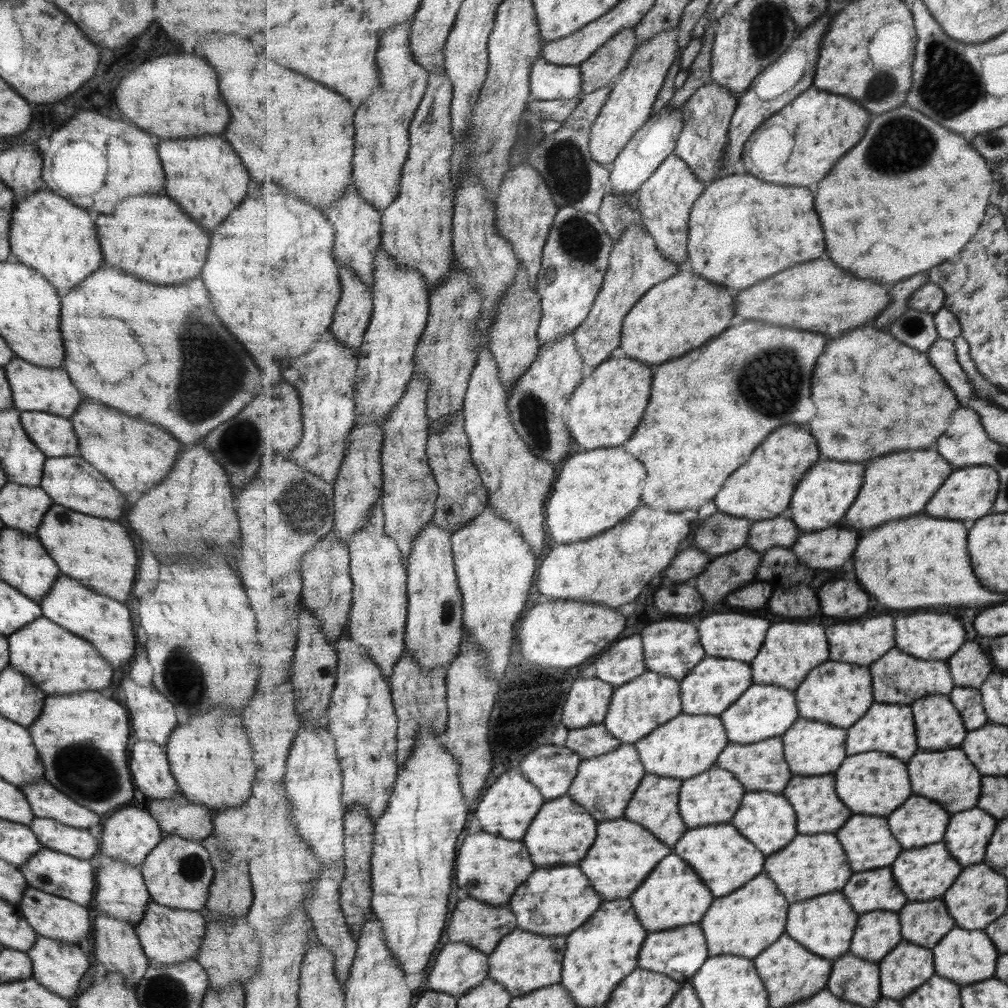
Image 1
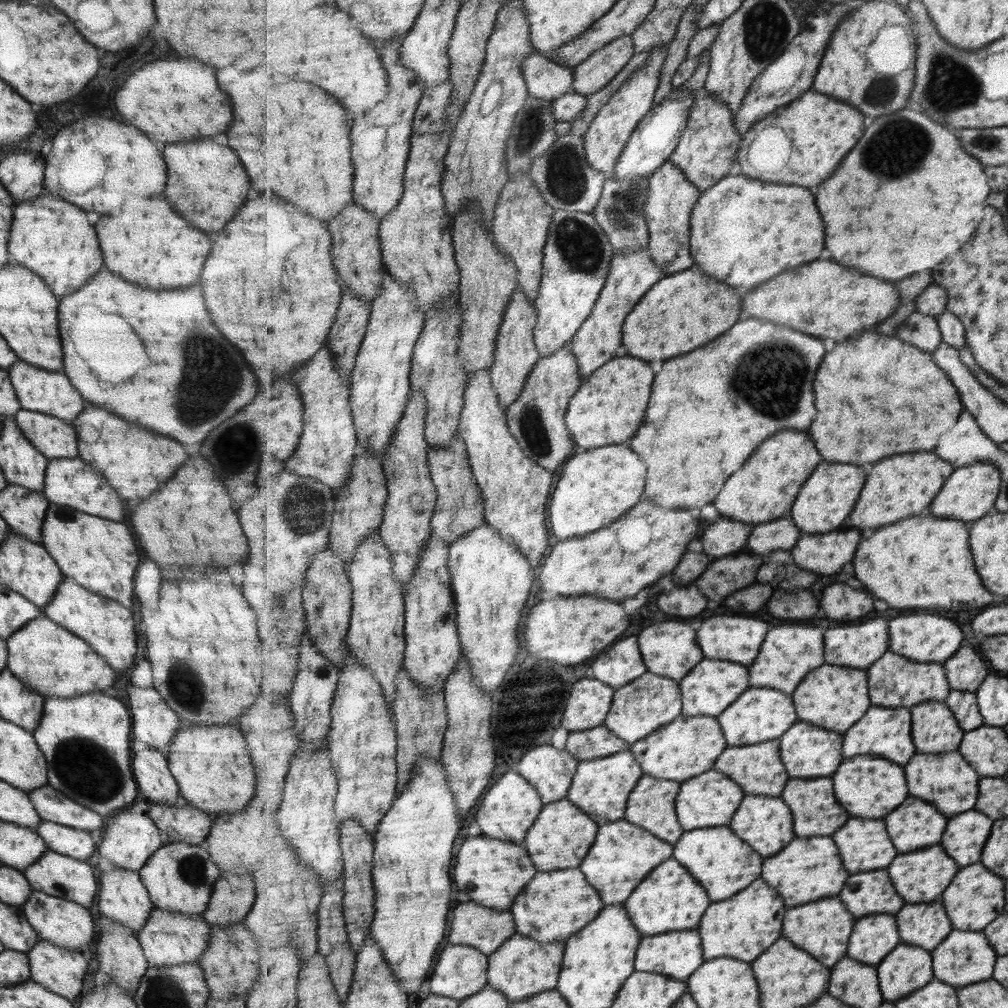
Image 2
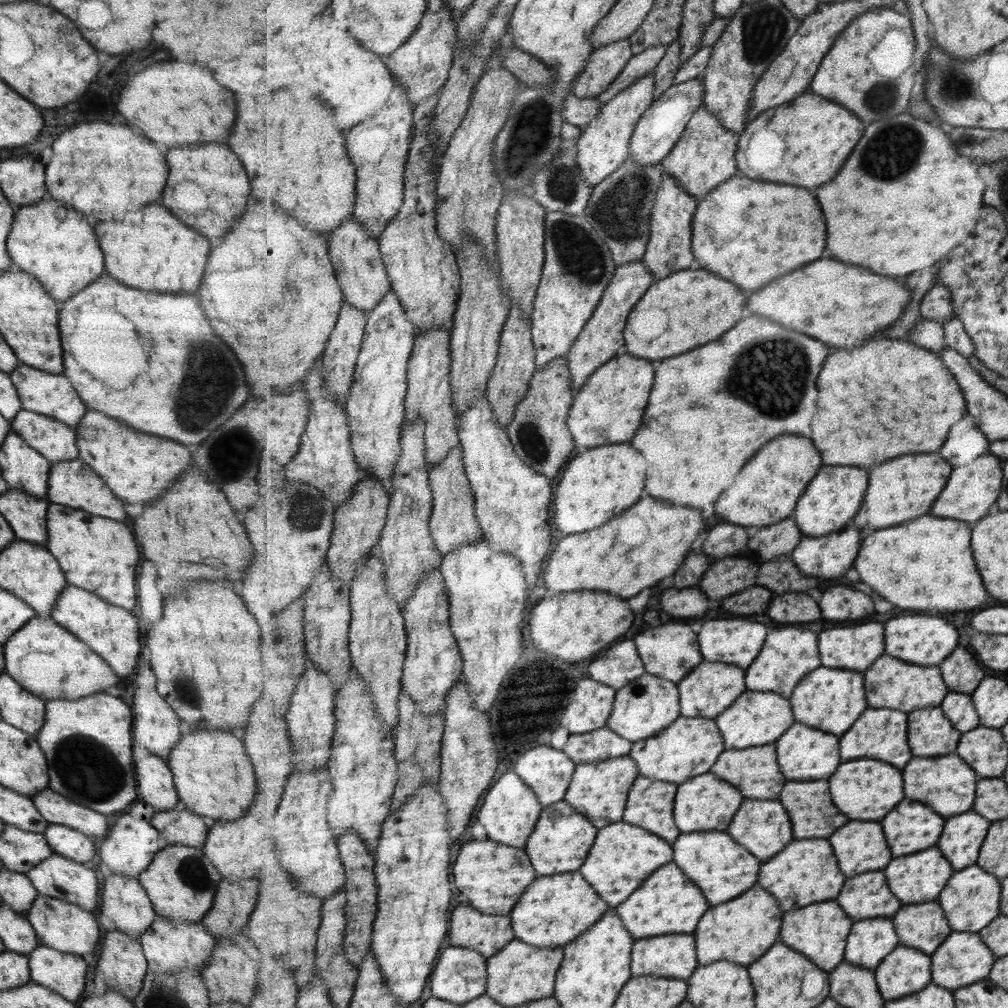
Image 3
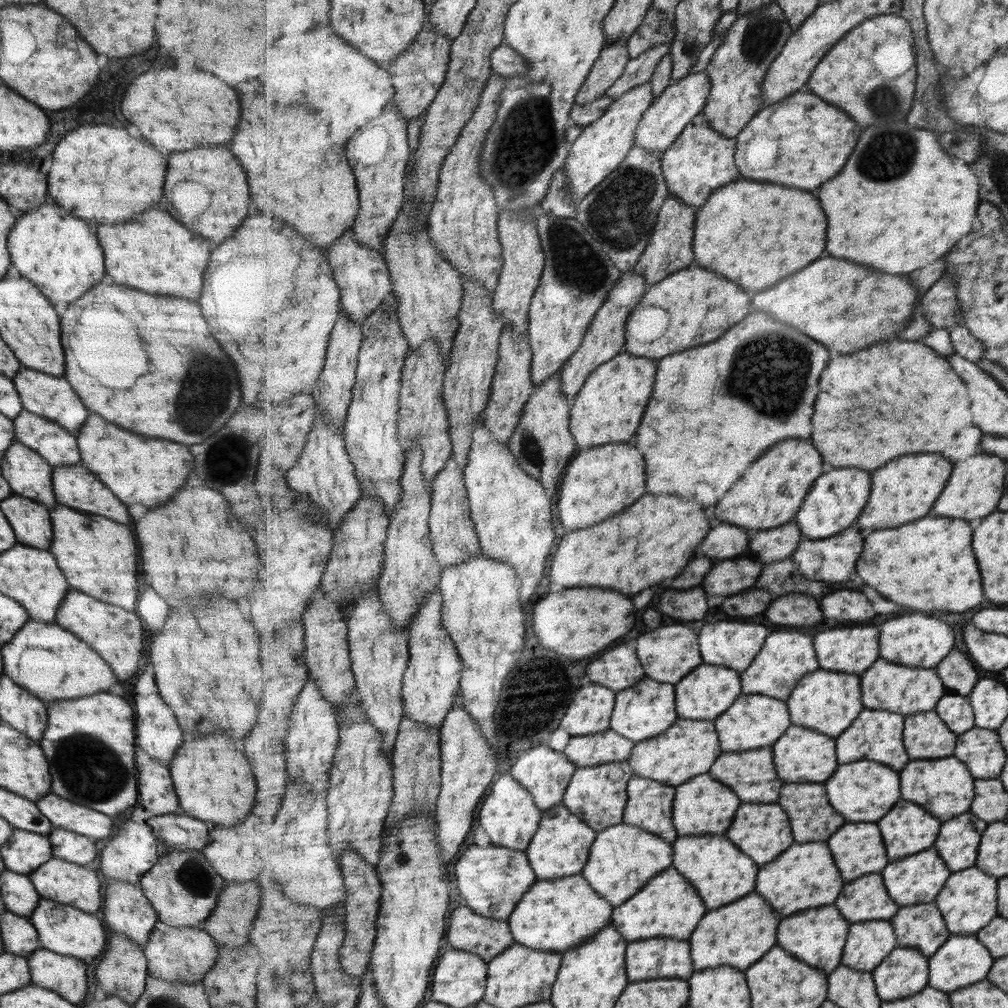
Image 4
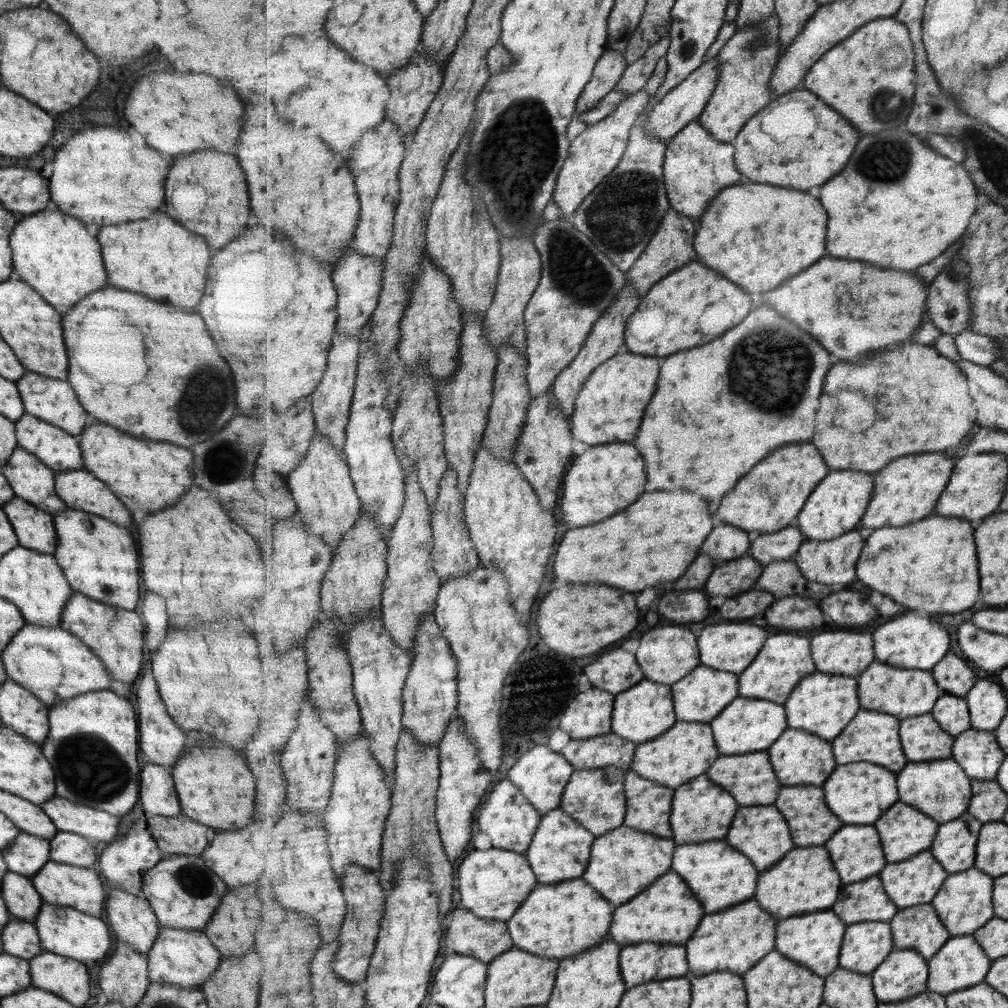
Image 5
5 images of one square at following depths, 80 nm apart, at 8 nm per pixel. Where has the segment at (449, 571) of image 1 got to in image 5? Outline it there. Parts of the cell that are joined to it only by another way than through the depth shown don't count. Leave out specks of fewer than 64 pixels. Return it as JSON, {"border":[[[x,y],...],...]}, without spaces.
{"border":[[[435,606],[420,624],[414,646],[412,669],[404,688],[404,728],[408,728],[420,742],[440,746],[452,718],[457,716],[459,701],[459,662],[444,631],[436,621]]]}

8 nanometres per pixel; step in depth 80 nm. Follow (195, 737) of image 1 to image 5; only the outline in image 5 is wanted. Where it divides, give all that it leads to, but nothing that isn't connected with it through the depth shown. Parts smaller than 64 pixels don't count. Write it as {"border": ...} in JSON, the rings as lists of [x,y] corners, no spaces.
{"border":[[[209,744],[203,748],[191,748],[189,754],[185,754],[183,758],[177,760],[177,764],[173,766],[173,784],[175,784],[175,792],[181,804],[181,812],[202,826],[209,829],[210,833],[219,832],[219,830],[229,830],[235,832],[239,828],[245,828],[247,824],[251,824],[251,816],[253,816],[253,790],[254,778],[249,774],[247,766],[243,764],[243,760],[225,744]]]}

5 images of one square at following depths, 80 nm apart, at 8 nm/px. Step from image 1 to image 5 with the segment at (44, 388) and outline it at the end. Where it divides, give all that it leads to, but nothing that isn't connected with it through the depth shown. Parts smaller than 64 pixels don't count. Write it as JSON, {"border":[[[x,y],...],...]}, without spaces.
{"border":[[[25,371],[15,384],[15,388],[18,390],[25,414],[39,418],[51,426],[56,426],[72,437],[79,436],[82,433],[87,414],[79,406],[75,394],[73,394],[73,390],[67,382],[61,382],[61,380],[55,380],[55,378],[43,378],[39,374]]]}

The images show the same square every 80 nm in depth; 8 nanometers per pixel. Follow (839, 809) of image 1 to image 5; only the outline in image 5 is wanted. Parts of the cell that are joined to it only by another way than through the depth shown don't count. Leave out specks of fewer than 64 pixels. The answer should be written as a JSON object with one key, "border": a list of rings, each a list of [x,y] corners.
{"border":[[[785,786],[785,790],[781,790],[781,798],[777,800],[775,806],[785,814],[785,818],[789,818],[789,826],[793,830],[793,840],[797,842],[797,846],[825,844],[843,826],[843,822],[829,810],[823,788]]]}

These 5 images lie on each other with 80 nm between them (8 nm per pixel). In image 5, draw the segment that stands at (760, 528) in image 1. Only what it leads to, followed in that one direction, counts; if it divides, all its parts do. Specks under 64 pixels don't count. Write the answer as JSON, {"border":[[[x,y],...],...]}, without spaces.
{"border":[[[793,526],[779,532],[761,533],[752,542],[749,556],[756,558],[763,565],[791,560],[799,552],[805,538],[803,532]]]}

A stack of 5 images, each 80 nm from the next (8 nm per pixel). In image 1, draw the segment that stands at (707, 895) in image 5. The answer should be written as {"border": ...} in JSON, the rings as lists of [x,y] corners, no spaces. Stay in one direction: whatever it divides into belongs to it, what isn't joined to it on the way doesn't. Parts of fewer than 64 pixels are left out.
{"border":[[[733,824],[689,830],[689,834],[685,834],[685,838],[681,838],[681,842],[675,846],[675,852],[681,854],[681,858],[685,858],[697,870],[697,874],[705,878],[705,882],[709,882],[709,888],[713,894],[717,894],[717,898],[731,894],[761,874],[767,860],[763,852],[753,842],[749,842]]]}

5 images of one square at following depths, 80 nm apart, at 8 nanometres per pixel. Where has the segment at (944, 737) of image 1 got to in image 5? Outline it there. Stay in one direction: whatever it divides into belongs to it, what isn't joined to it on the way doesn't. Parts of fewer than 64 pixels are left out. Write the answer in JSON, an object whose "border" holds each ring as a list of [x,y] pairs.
{"border":[[[932,713],[903,719],[900,737],[910,762],[951,758],[956,741],[956,737],[949,734]]]}

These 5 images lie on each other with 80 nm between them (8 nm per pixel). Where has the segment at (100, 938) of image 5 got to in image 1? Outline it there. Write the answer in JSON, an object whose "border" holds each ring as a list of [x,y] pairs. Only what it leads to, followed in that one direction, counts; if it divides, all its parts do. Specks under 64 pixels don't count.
{"border":[[[27,886],[19,902],[19,910],[23,918],[29,922],[29,926],[43,938],[53,938],[53,940],[63,940],[63,942],[78,945],[89,932],[89,912],[85,910],[84,906],[79,906],[69,899],[47,894],[45,891]]]}

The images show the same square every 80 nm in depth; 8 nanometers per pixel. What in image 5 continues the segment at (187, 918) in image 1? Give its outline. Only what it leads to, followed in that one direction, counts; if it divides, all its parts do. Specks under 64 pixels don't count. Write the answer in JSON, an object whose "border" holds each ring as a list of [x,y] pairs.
{"border":[[[160,925],[157,938],[145,956],[150,983],[157,982],[163,985],[197,989],[215,972],[222,958],[202,931]]]}

